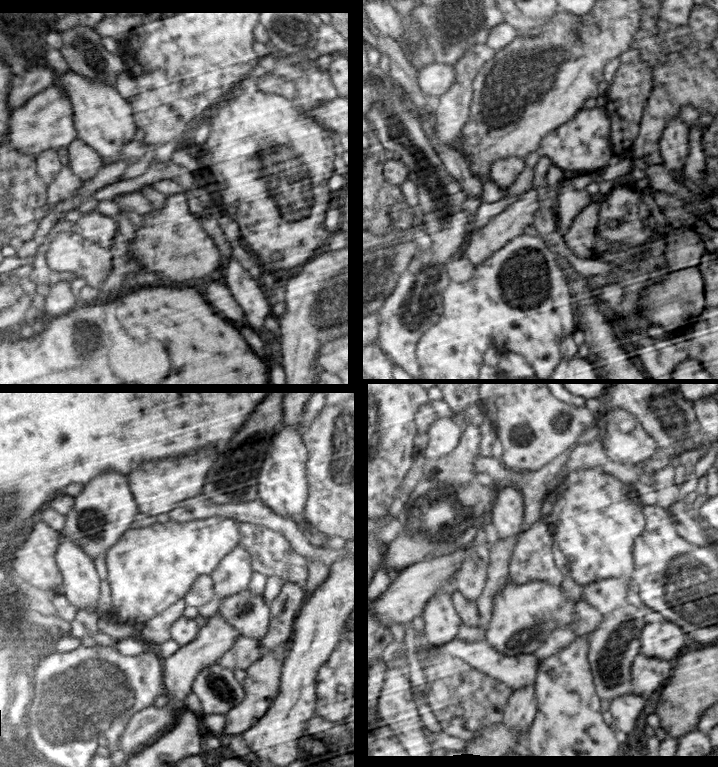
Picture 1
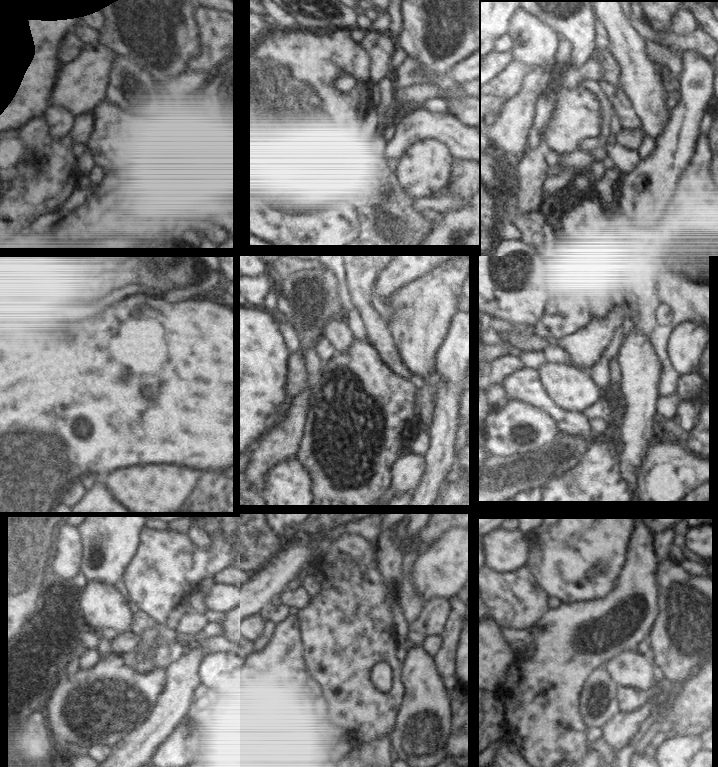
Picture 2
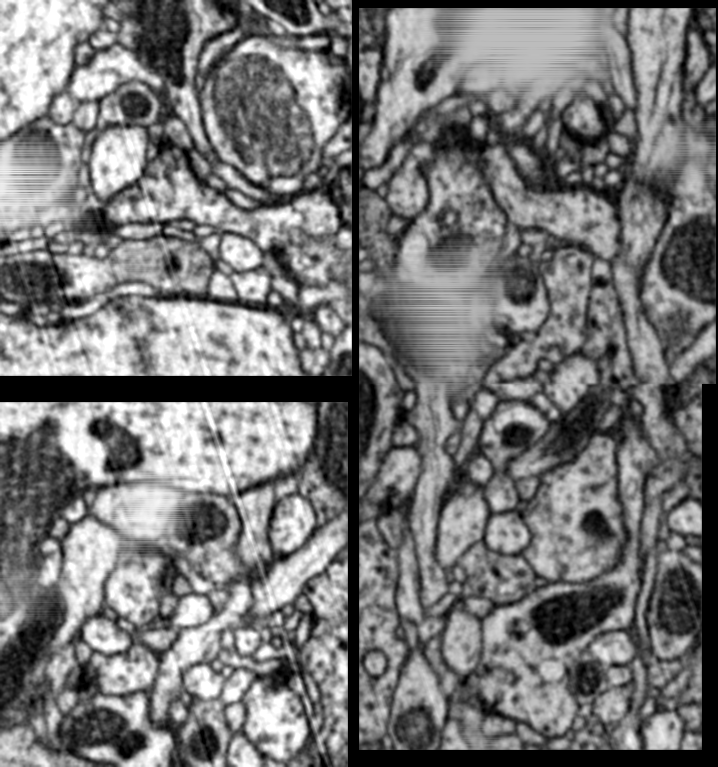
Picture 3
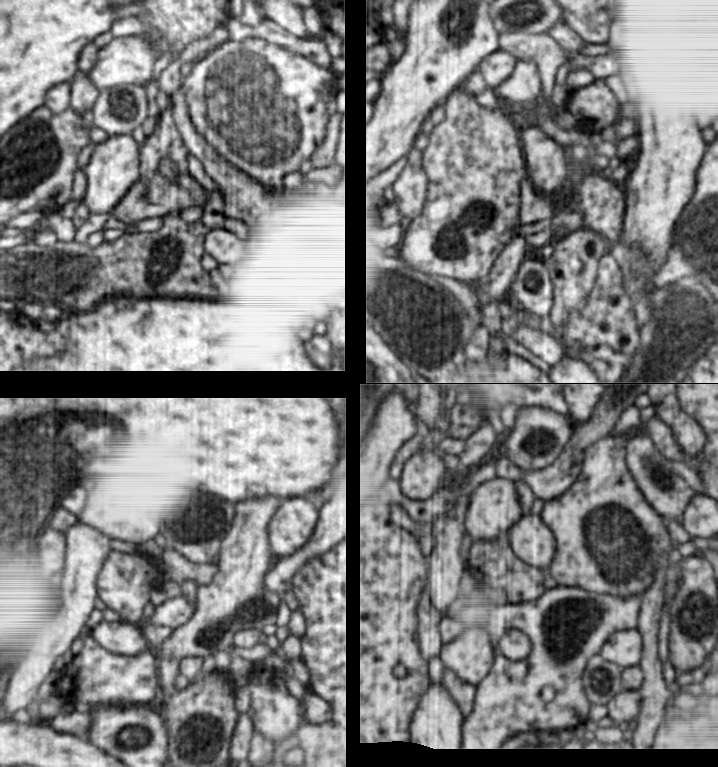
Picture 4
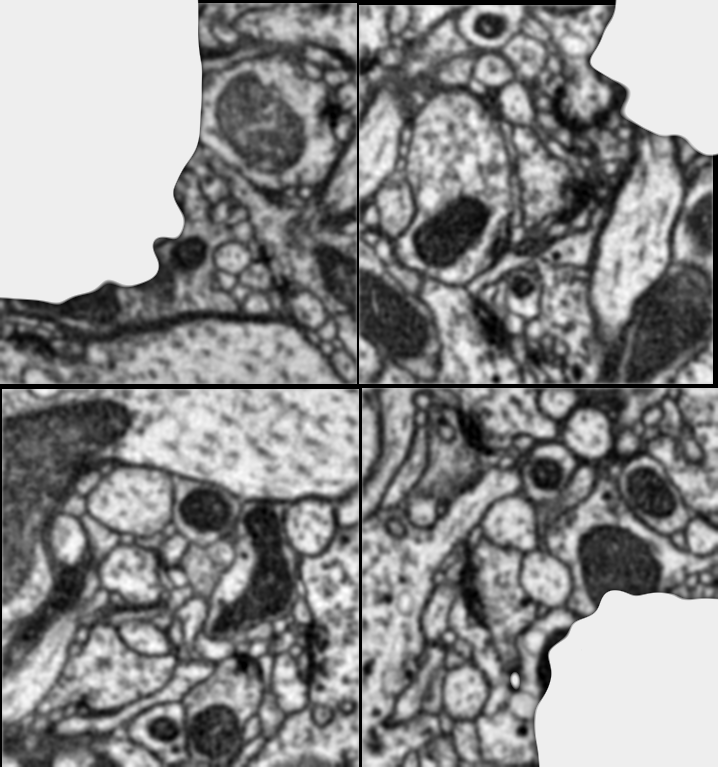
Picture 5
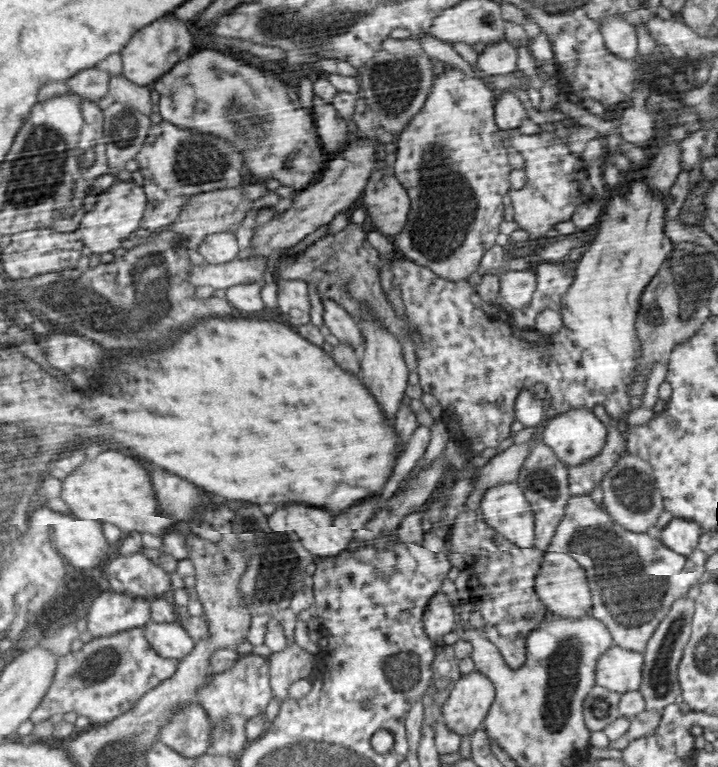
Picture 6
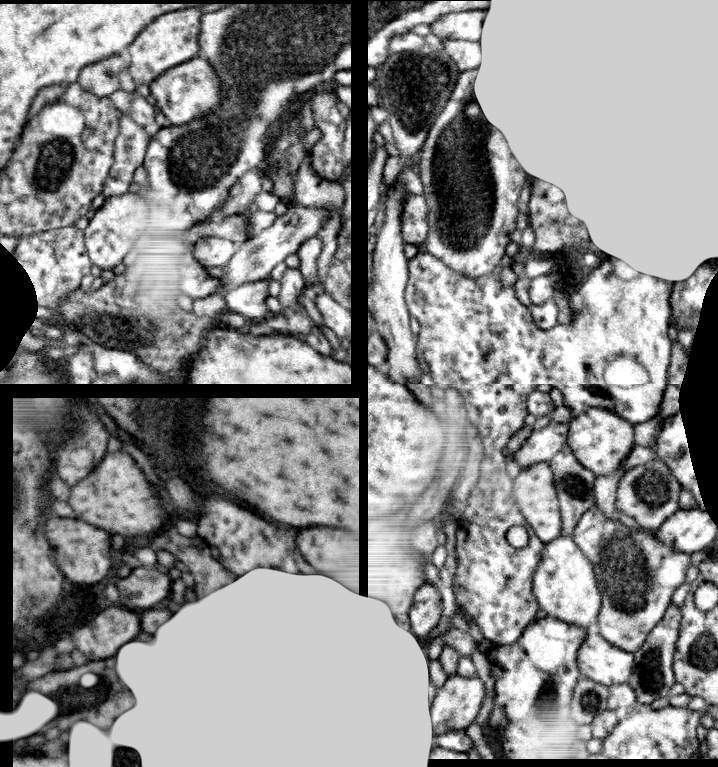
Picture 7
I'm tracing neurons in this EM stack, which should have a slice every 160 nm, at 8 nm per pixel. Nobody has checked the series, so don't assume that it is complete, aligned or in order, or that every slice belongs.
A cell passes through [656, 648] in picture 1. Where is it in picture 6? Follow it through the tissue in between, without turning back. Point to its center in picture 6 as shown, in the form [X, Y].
[620, 671]

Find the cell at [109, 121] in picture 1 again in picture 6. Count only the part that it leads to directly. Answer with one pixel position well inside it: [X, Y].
[117, 213]

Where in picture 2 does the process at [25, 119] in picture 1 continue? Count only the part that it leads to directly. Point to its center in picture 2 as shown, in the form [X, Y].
[83, 84]

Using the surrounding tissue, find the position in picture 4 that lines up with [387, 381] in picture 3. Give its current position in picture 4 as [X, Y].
[395, 373]

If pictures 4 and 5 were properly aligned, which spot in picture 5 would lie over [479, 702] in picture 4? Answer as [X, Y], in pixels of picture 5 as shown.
[481, 725]

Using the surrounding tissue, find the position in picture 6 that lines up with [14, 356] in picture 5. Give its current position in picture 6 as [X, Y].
[6, 353]

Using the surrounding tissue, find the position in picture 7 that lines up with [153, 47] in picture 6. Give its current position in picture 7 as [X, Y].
[156, 52]

